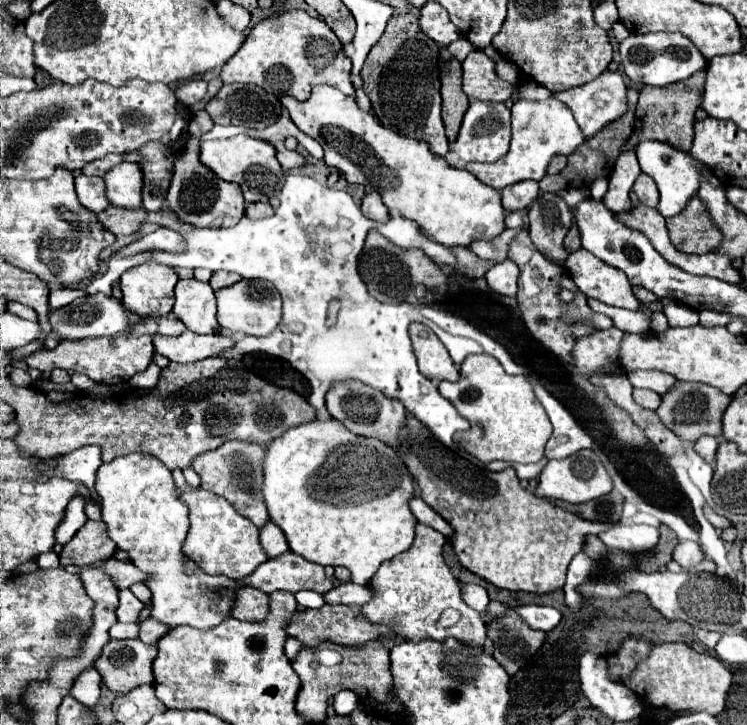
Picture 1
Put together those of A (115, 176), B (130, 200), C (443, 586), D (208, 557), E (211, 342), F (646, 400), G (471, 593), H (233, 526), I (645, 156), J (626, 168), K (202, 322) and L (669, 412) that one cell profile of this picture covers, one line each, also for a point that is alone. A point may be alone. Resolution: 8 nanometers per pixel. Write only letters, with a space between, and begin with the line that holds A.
A B
C
D H
E
F
G
I
J
K
L

